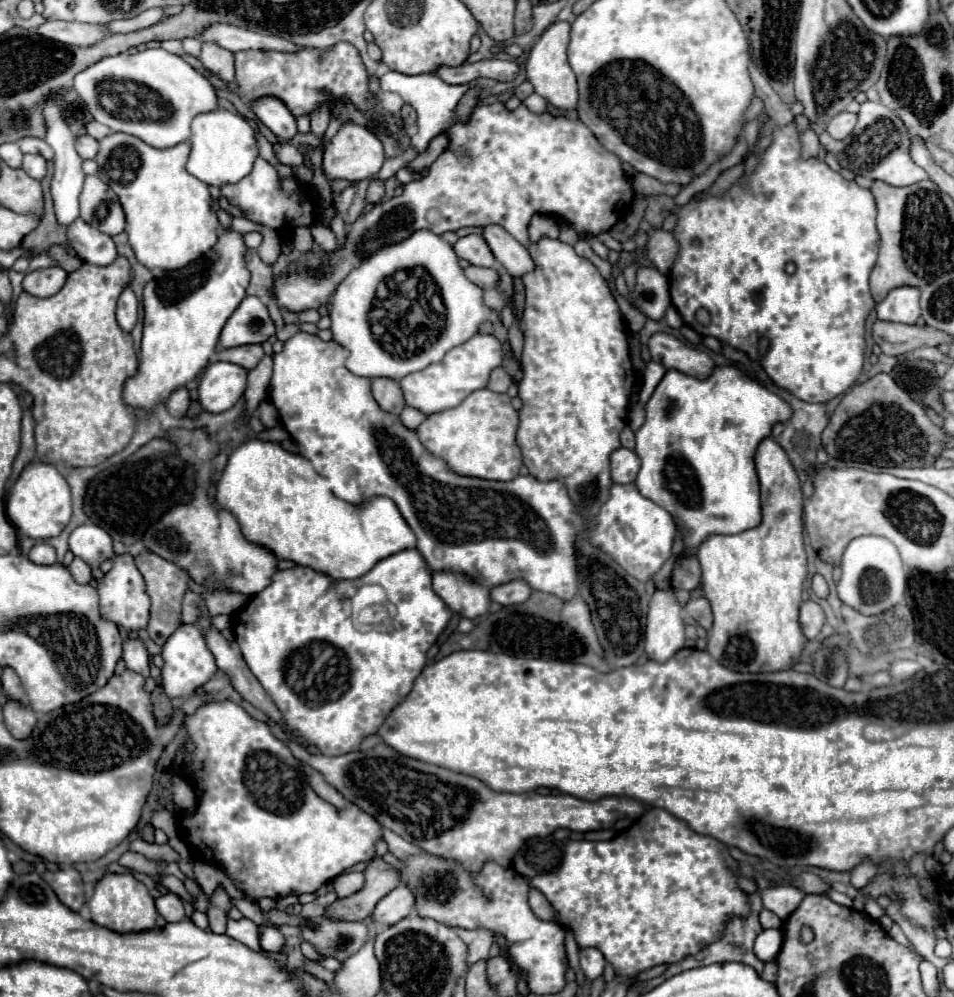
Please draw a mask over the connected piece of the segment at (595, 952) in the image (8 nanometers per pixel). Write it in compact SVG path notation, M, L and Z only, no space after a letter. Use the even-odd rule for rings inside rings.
M589 947L589 949L581 951L581 969L589 981L595 981L597 977L601 977L603 967L605 967L605 959L599 949Z

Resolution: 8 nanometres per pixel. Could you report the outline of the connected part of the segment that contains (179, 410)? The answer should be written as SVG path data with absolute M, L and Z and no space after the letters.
M181 387L181 389L173 391L173 393L167 397L165 407L167 407L167 411L169 411L173 417L183 417L185 411L189 409L189 393L187 393L187 389Z

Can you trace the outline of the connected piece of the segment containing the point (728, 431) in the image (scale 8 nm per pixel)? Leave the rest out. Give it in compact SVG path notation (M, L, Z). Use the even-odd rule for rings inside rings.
M717 365L709 377L697 379L681 371L667 371L645 405L647 417L637 431L635 453L641 459L635 485L639 493L665 507L685 533L685 545L697 549L713 533L741 533L761 523L759 479L753 455L757 445L771 435L775 423L791 419L791 405L765 385L747 377L733 365Z

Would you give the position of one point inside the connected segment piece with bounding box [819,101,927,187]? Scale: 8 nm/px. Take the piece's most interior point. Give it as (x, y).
(878, 148)

